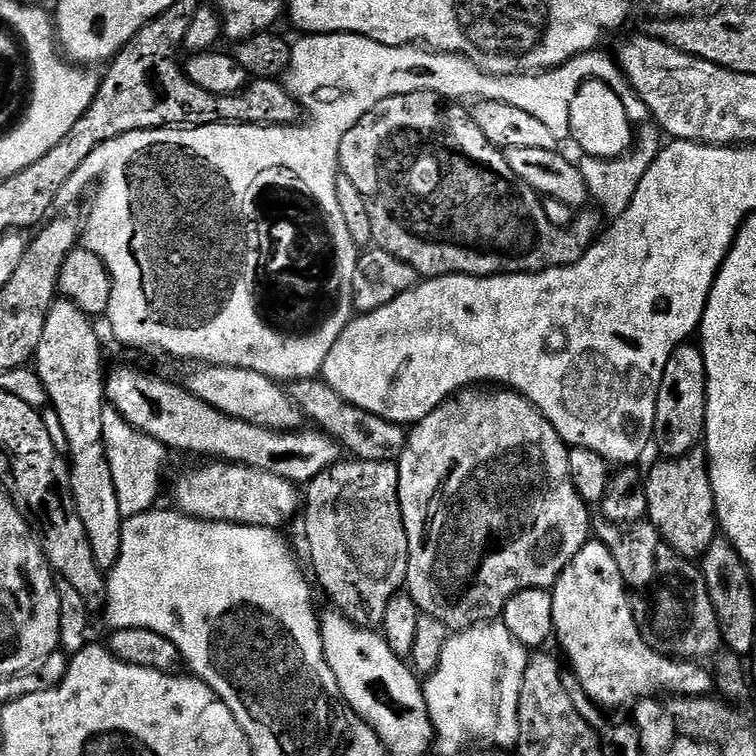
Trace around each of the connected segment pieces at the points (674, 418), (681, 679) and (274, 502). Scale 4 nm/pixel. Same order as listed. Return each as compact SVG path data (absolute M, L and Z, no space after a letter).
M685 342L674 350L662 374L654 418L654 448L664 458L684 456L703 441L706 422L706 362L695 343Z
M595 538L574 554L574 558L562 570L551 589L552 605L554 606L554 622L552 630L555 643L560 643L564 651L563 659L568 659L567 667L578 678L582 690L592 701L605 710L620 708L623 704L635 705L641 698L656 698L659 692L668 692L672 696L706 696L713 691L714 676L711 671L704 669L705 665L690 660L677 660L655 652L642 638L636 625L636 616L632 613L630 589L625 584L618 570L618 562L614 562L614 554L608 547Z
M208 462L205 464L208 464L205 468L200 468L197 472L190 472L182 477L177 482L176 489L172 492L173 498L176 499L176 504L174 504L175 511L180 512L183 516L193 516L195 520L213 520L216 524L245 524L246 526L254 526L255 528L275 528L277 530L283 529L283 524L290 523L295 516L297 519L298 513L302 508L302 492L291 480L278 478L278 474L270 474L257 468L248 468L244 464L229 464L227 462Z

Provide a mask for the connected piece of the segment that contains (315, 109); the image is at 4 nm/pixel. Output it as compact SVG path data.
M352 32L304 34L299 38L301 39L300 41L295 41L291 45L292 57L289 60L287 71L282 76L282 83L288 89L289 94L300 103L301 109L307 113L307 116L309 112L308 121L306 121L306 116L303 122L297 122L295 124L215 124L214 126L198 126L197 128L191 126L181 126L178 128L139 128L128 134L122 134L113 140L102 142L86 158L86 162L82 162L82 166L78 166L78 170L74 170L74 174L68 179L67 191L69 193L80 192L87 184L92 184L95 180L100 180L100 189L96 192L96 201L93 202L92 213L88 216L88 228L86 224L86 236L89 236L89 240L86 240L86 247L94 254L98 254L98 258L102 258L102 262L112 279L112 293L110 294L110 306L106 313L106 320L112 323L112 332L122 343L129 344L132 348L157 348L158 351L165 352L166 355L173 356L176 360L200 360L196 362L204 366L221 364L227 368L258 370L258 374L268 376L277 382L310 380L319 377L326 362L326 354L330 354L330 350L334 346L334 342L338 342L342 330L346 330L346 326L354 319L351 311L348 311L349 313L344 311L344 306L338 302L336 295L322 294L322 260L324 260L324 250L315 250L312 244L288 244L288 240L280 240L280 236L268 236L268 240L264 240L262 231L260 231L260 244L251 248L248 240L236 240L236 236L232 236L232 232L220 232L220 224L216 224L216 220L212 220L212 216L216 216L216 200L228 200L228 204L224 204L224 208L228 208L228 216L232 216L232 212L236 212L236 216L244 216L244 195L248 190L249 181L252 181L253 176L256 176L256 173L260 172L266 160L290 160L292 166L312 168L312 182L310 184L315 193L319 195L320 203L324 205L325 212L328 212L331 228L330 238L334 242L334 248L342 254L351 253L350 255L353 255L356 247L353 239L350 238L350 230L347 229L343 211L339 207L337 194L342 138L366 113L372 110L374 106L378 106L378 102L382 102L390 96L401 96L402 94L412 94L414 92L436 92L438 95L443 96L445 100L453 102L468 102L464 100L476 100L472 102L497 100L503 104L518 106L518 110L526 110L526 114L534 114L534 118L538 118L538 122L543 122L550 130L550 134L554 134L556 141L564 142L564 139L567 141L570 136L568 111L570 110L570 102L576 93L576 89L584 81L594 79L602 81L603 84L610 85L620 95L622 106L626 110L626 114L633 125L640 126L649 119L646 102L642 102L642 98L638 98L635 90L628 85L628 79L624 77L623 72L620 70L620 65L616 63L615 59L609 53L607 56L606 53L600 52L601 50L581 52L573 56L571 60L566 60L563 64L551 70L544 70L539 74L528 74L532 76L527 76L527 74L518 76L490 76L484 69L479 68L477 64L473 64L466 56L461 56L455 52L437 52L427 46L417 46L415 43L403 44L402 46L386 46L385 44L374 42L365 36L356 36Z

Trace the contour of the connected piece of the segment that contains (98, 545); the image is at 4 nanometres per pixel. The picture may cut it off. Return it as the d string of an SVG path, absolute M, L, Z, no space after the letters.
M57 298L52 301L42 342L34 357L34 371L48 392L48 404L60 419L64 440L68 443L66 459L72 474L72 497L78 518L86 526L94 562L107 574L118 562L122 550L122 526L125 518L118 508L118 493L114 486L110 463L103 442L103 410L106 407L106 367L100 336L93 317L85 314L74 301Z

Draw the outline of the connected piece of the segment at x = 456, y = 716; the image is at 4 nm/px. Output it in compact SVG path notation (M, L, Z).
M502 622L478 624L474 628L466 628L449 635L442 650L442 658L435 672L427 677L424 688L424 697L428 699L428 713L432 719L432 731L439 747L441 744L446 751L456 752L477 740L480 744L493 744L496 748L515 749L520 737L520 691L529 655L529 649L523 648Z

